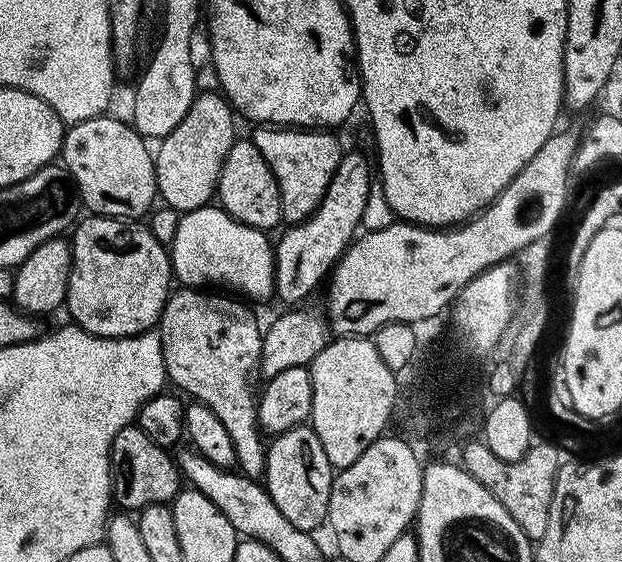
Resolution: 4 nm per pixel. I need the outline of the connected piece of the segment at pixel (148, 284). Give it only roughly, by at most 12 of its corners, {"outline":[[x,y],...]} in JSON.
{"outline":[[139,221],[73,229],[66,310],[139,336],[172,292],[169,249]]}

